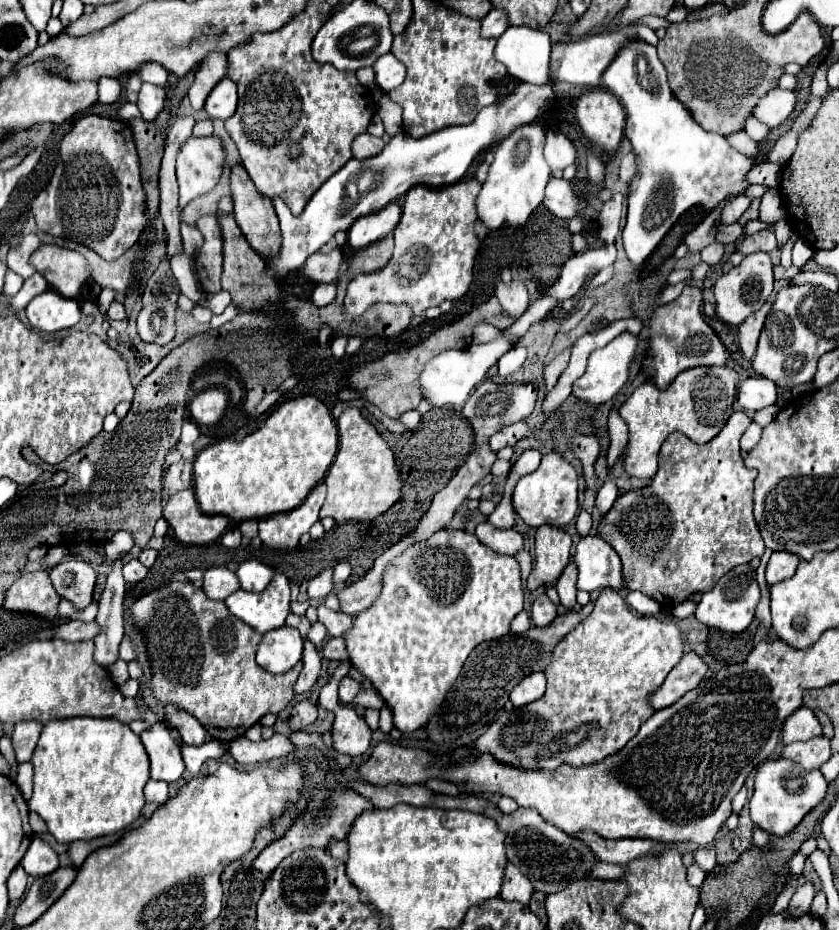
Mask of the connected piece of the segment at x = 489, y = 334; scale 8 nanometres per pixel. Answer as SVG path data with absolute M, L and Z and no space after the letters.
M478 325L474 327L474 333L472 333L472 341L474 343L486 343L490 339L494 339L498 335L498 329L492 327L492 325Z

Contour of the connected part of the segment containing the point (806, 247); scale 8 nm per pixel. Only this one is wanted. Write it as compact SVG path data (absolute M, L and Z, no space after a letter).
M800 237L794 245L794 251L792 251L792 263L796 267L802 267L808 259L810 259L810 243L804 237Z

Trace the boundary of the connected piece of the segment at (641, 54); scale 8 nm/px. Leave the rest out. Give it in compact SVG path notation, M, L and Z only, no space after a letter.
M642 41L626 45L618 53L618 57L610 63L610 67L604 71L600 87L614 93L626 111L626 137L630 139L632 151L636 155L636 175L628 185L628 217L626 217L626 227L622 231L622 239L626 255L632 261L632 265L642 267L642 263L658 247L658 243L668 233L668 229L688 209L700 207L708 215L724 199L746 193L746 189L750 187L746 175L756 163L754 157L736 151L726 141L724 135L704 131L694 121L694 117L690 117L688 109L670 91L670 85L666 81L666 69L656 55L656 47L652 45L646 45Z

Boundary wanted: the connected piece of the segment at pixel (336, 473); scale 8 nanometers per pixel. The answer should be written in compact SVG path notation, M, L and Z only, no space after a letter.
M346 407L340 415L338 437L338 453L324 479L328 485L328 497L320 509L320 519L332 517L336 523L348 519L372 521L402 499L402 477L394 453L356 407Z

